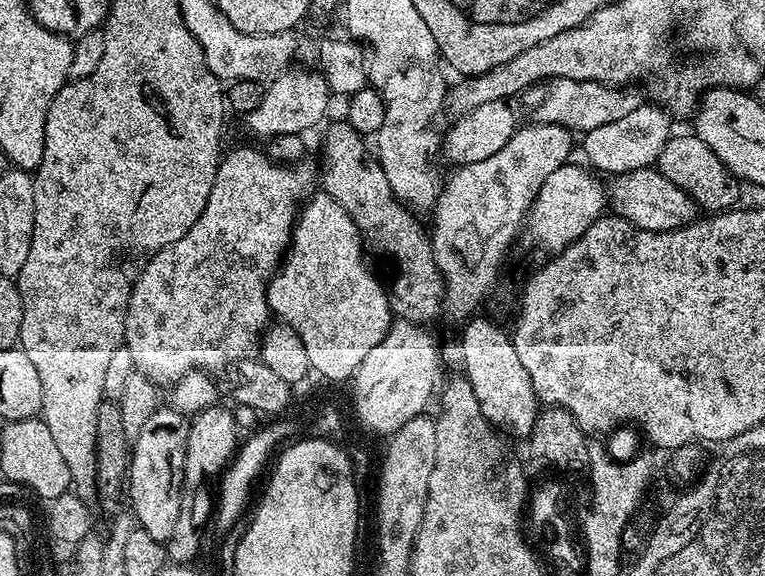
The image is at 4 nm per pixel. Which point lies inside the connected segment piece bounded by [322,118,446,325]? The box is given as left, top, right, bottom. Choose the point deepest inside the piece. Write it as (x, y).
(353, 177)

